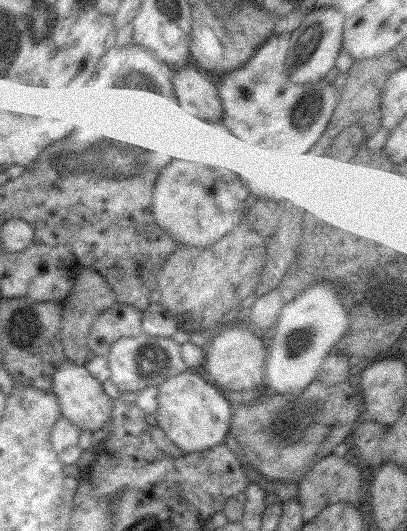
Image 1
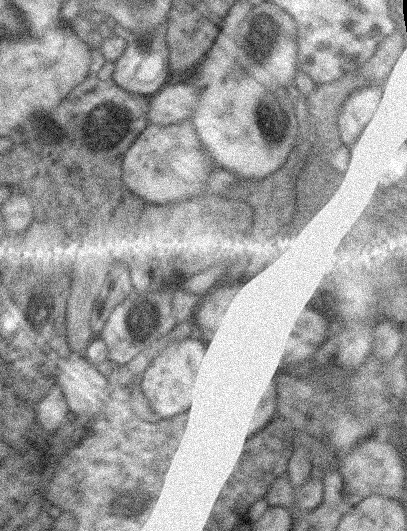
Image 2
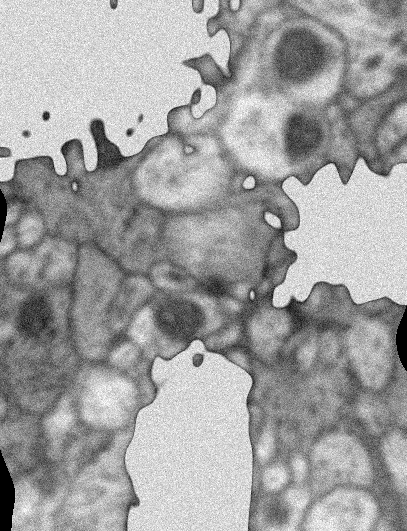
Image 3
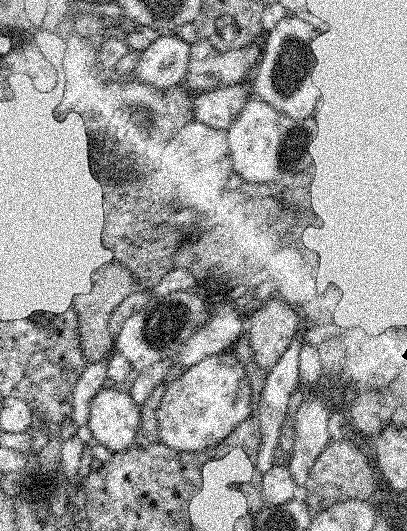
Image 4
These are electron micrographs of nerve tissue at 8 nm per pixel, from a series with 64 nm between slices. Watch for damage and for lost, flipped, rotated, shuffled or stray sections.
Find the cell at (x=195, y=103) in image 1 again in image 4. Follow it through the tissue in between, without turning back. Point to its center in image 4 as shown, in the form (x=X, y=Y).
(x=220, y=110)

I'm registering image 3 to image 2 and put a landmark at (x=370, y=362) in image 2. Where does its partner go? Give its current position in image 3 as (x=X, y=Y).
(x=319, y=361)

